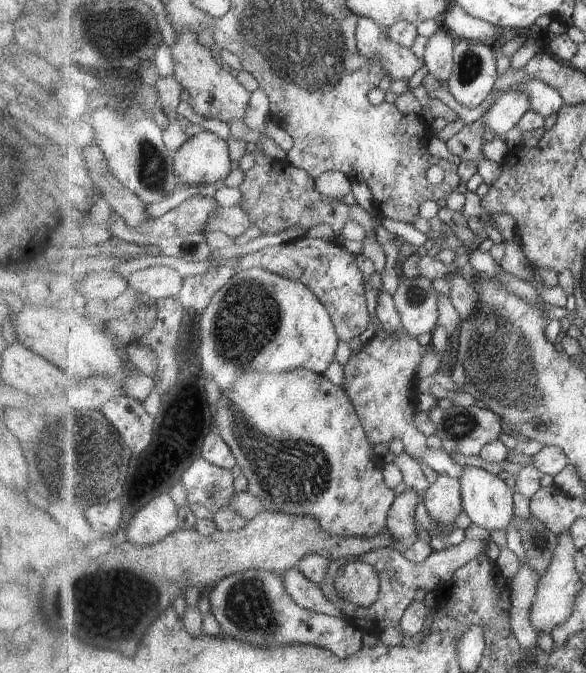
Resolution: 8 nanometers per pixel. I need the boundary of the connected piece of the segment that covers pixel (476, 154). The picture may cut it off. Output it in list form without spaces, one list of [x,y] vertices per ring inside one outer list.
[[[483,118],[467,123],[465,128],[446,141],[451,155],[459,156],[462,160],[475,160],[479,162],[486,158],[483,145],[486,143],[483,134],[487,132],[487,123]]]

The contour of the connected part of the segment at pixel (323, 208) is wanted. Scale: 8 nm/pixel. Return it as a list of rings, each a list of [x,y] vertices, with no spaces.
[[[267,159],[264,164],[256,164],[246,171],[246,177],[239,187],[242,192],[242,203],[239,210],[245,210],[256,222],[263,234],[279,234],[287,228],[299,226],[305,231],[313,226],[328,224],[336,235],[349,221],[360,220],[366,228],[367,237],[375,239],[377,219],[364,208],[350,207],[342,199],[334,199],[321,194],[316,187],[316,180],[306,171],[294,167],[288,160]]]

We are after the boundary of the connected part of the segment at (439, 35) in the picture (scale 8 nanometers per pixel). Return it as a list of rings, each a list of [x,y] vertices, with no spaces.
[[[439,28],[428,39],[424,57],[426,70],[440,78],[445,85],[450,81],[454,67],[454,48],[458,40],[445,28]]]

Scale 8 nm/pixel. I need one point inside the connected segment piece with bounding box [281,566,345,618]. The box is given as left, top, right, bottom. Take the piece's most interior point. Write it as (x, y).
(309, 595)

